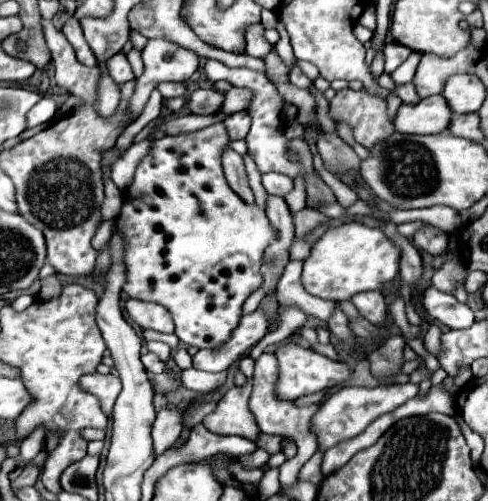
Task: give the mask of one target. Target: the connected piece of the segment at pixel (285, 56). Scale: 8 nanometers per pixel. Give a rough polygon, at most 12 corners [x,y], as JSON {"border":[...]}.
{"border":[[282,22],[276,30],[280,34],[274,50],[282,58],[288,70],[292,70],[296,58],[292,56],[292,46]]}

